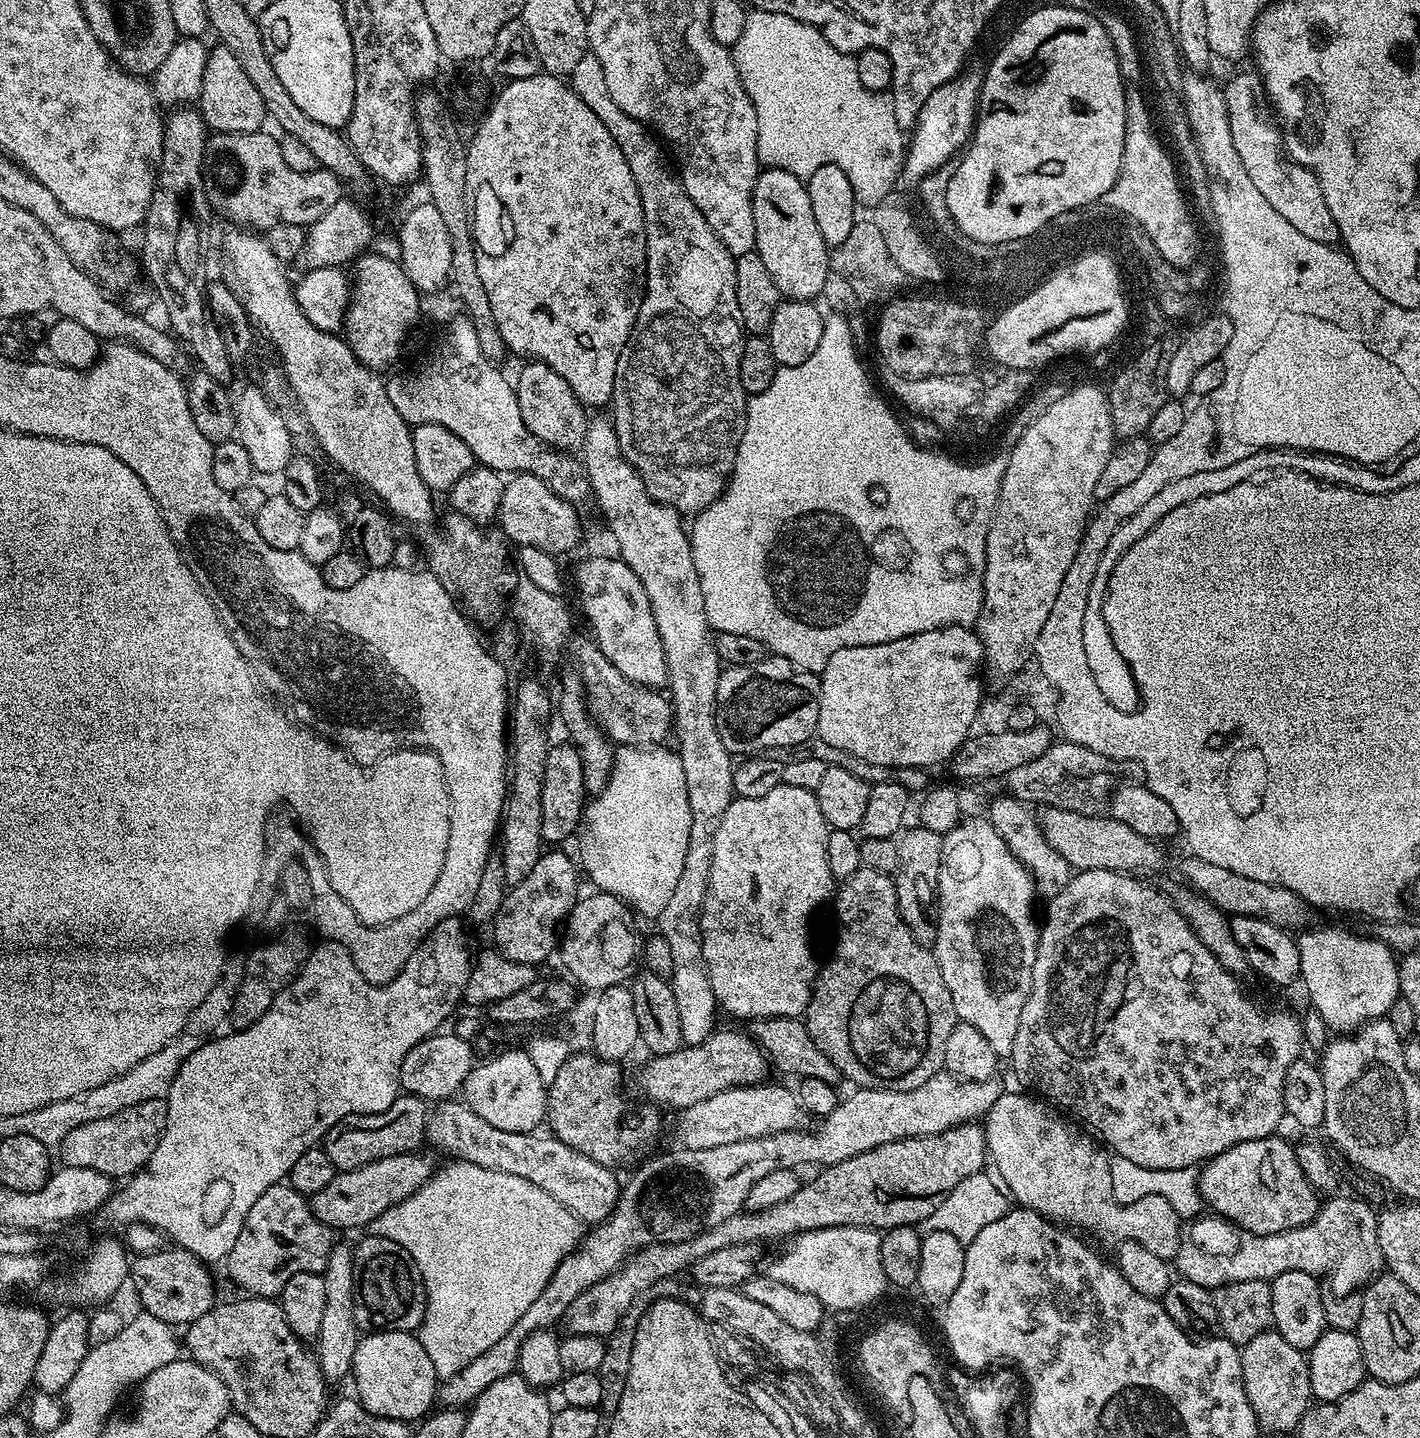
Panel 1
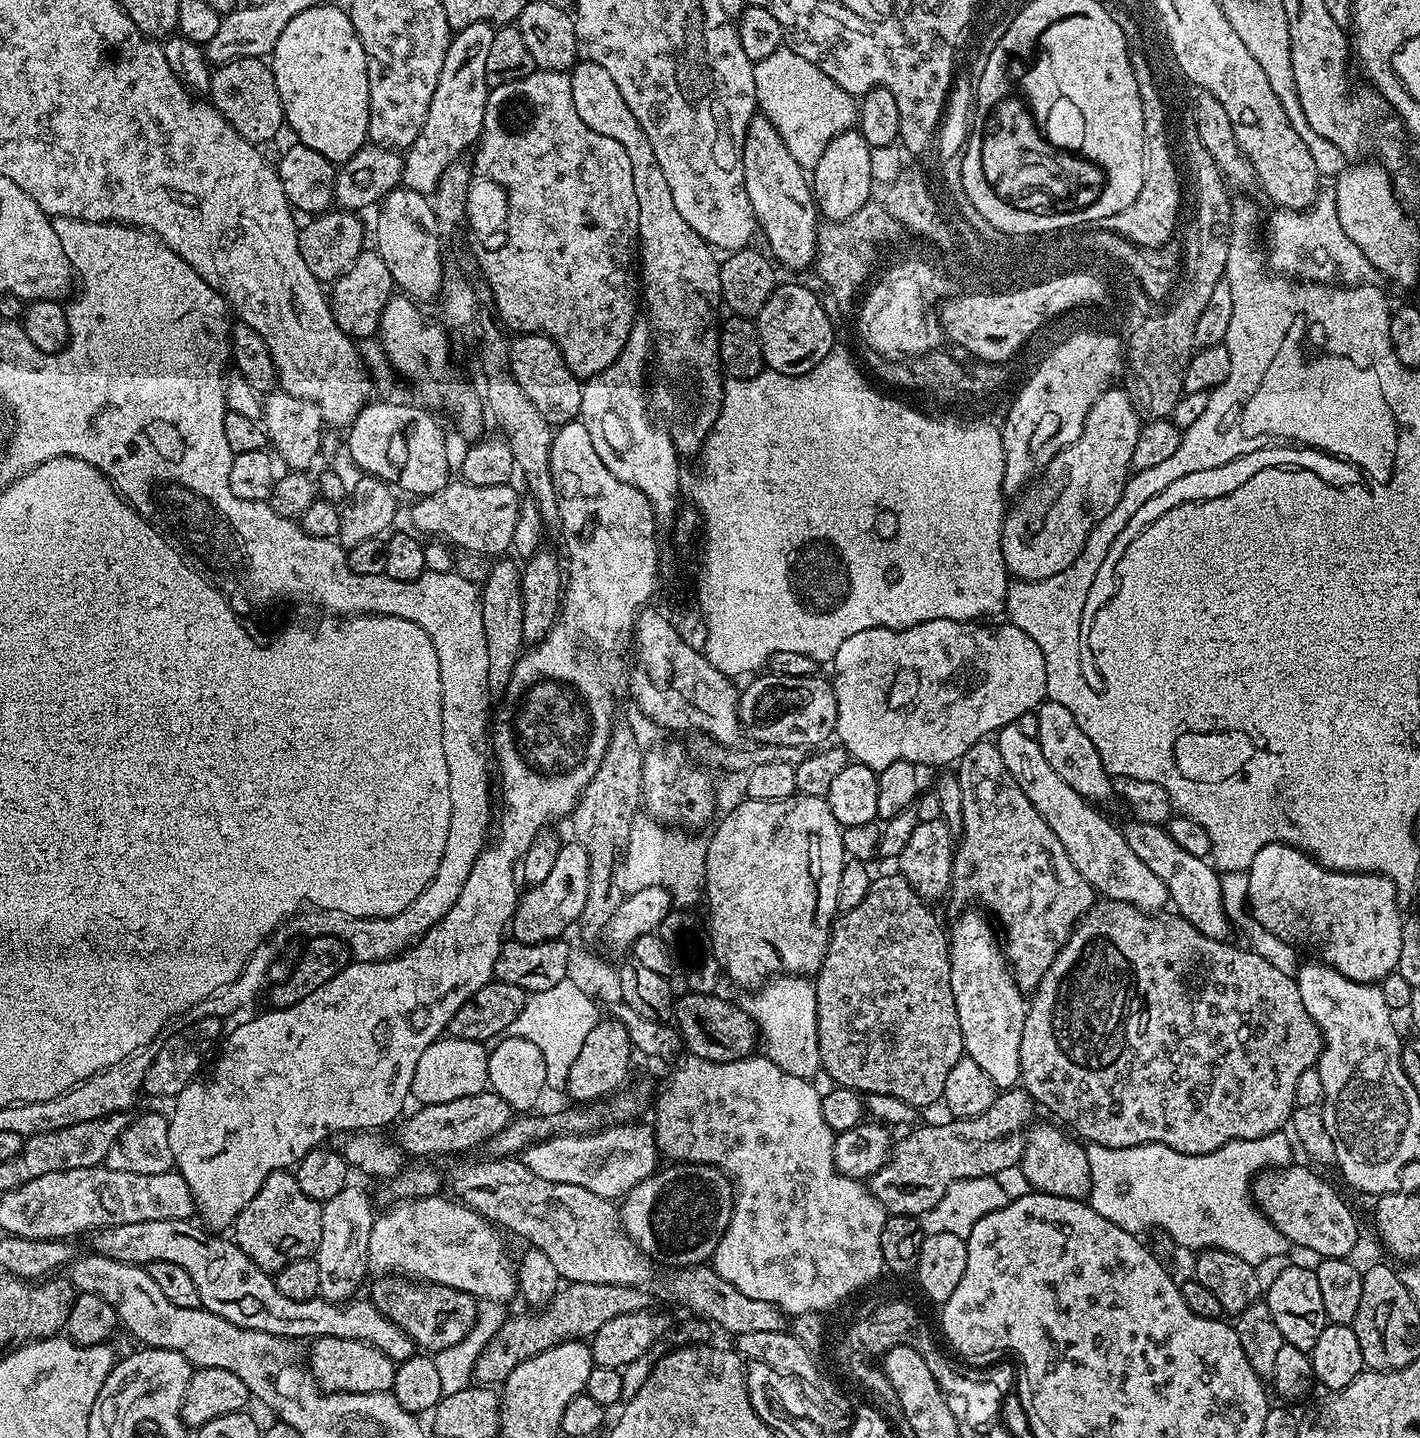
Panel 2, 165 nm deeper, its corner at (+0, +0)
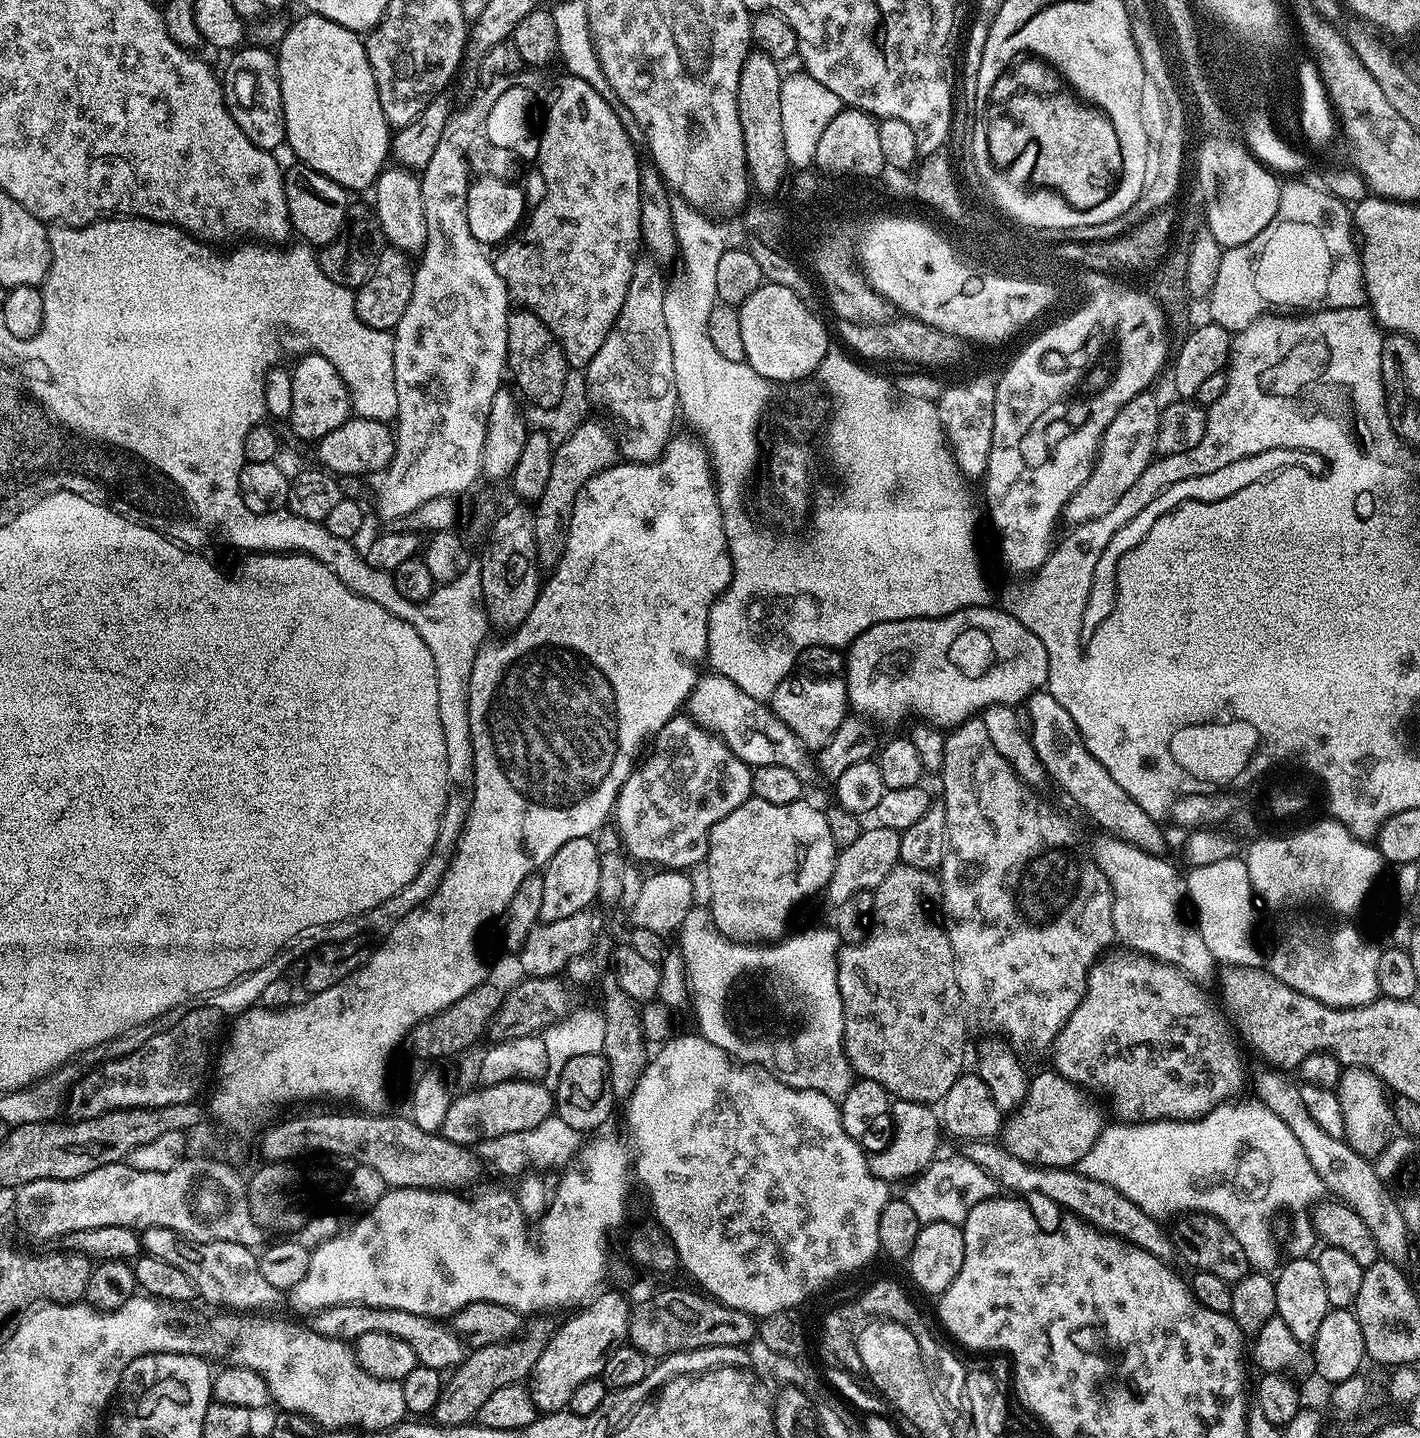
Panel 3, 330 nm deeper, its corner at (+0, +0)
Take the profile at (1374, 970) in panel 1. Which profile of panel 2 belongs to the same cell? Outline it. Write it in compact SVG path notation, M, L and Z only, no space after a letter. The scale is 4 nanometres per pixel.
M1289 844L1262 846L1262 850L1254 854L1254 862L1246 873L1249 878L1247 902L1250 915L1279 940L1313 948L1323 963L1354 982L1375 984L1397 971L1404 921L1396 905L1398 889L1389 876L1382 876L1379 872L1339 872L1322 866L1307 852Z

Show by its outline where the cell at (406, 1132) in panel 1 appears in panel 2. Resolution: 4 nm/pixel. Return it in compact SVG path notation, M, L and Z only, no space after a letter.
M491 1090L479 1092L477 1096L454 1098L454 1102L426 1104L415 1110L417 1112L413 1116L403 1117L394 1133L396 1143L414 1158L444 1156L447 1152L469 1153L466 1151L491 1140L494 1134L501 1132L514 1119L512 1108Z

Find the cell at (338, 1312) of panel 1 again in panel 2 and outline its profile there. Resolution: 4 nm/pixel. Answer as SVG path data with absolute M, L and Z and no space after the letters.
M349 1186L338 1190L334 1198L322 1204L322 1242L318 1242L315 1259L318 1262L319 1299L347 1302L357 1295L364 1275L369 1275L368 1243L374 1211L372 1200L360 1188Z

